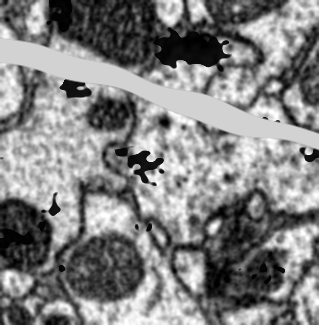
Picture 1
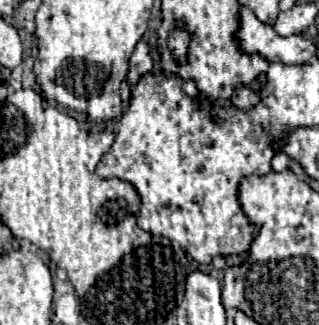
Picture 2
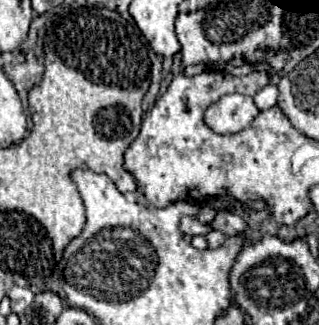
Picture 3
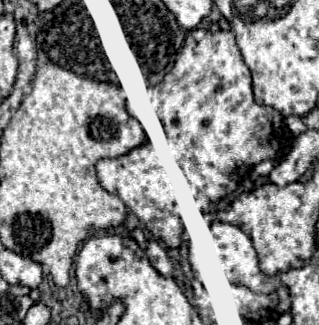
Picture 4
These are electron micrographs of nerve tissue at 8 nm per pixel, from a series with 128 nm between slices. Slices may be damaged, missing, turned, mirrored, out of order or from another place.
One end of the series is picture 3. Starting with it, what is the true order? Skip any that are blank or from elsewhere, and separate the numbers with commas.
3, 1, 2, 4

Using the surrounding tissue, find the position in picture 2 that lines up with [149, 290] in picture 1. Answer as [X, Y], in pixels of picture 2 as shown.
[108, 50]

